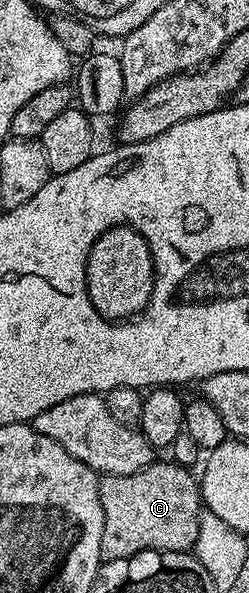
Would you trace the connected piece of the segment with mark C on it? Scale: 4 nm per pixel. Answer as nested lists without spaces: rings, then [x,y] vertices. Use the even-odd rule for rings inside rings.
[[[153,462],[134,474],[125,476],[99,477],[100,501],[102,502],[102,546],[100,559],[127,560],[139,552],[187,552],[191,553],[199,534],[199,522],[202,515],[200,499],[200,481],[187,467],[173,462],[159,464]]]

